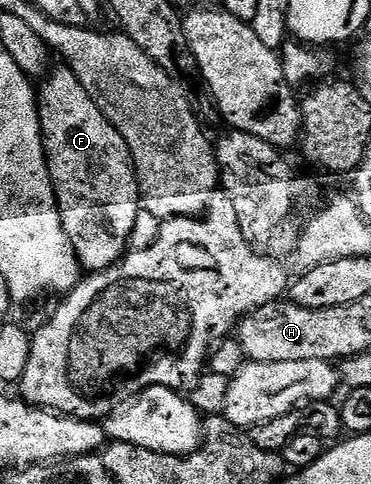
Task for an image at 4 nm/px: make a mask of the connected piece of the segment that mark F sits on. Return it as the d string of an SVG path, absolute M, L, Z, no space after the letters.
M54 69L39 86L45 159L63 230L75 248L82 271L104 272L116 266L130 249L137 215L143 209L141 189L127 140L99 112L99 104L87 96L87 88L79 84L75 72L60 69Z

